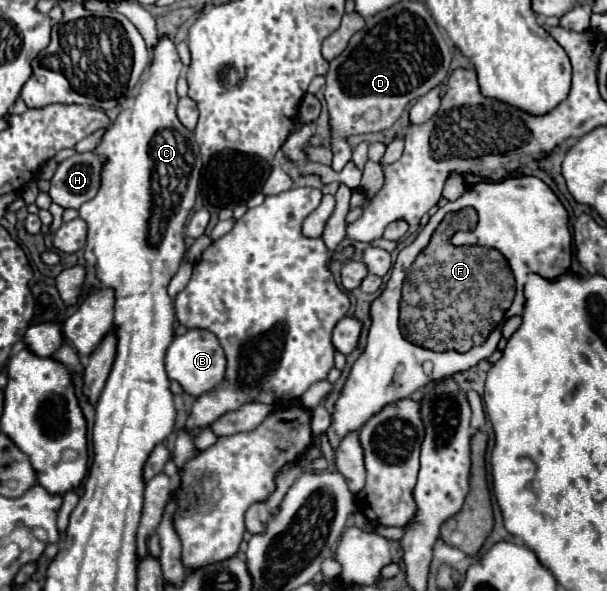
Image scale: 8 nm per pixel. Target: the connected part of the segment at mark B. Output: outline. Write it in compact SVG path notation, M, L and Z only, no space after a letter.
M200 328L176 336L166 350L166 372L170 380L176 380L184 388L184 392L192 396L200 396L212 390L218 382L222 382L226 372L226 356L218 338L210 330L200 330Z

